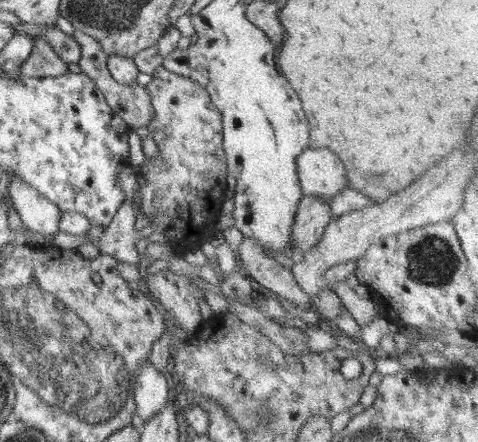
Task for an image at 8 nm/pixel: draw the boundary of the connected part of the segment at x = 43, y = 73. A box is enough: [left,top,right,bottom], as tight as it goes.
[22,35,69,77]

